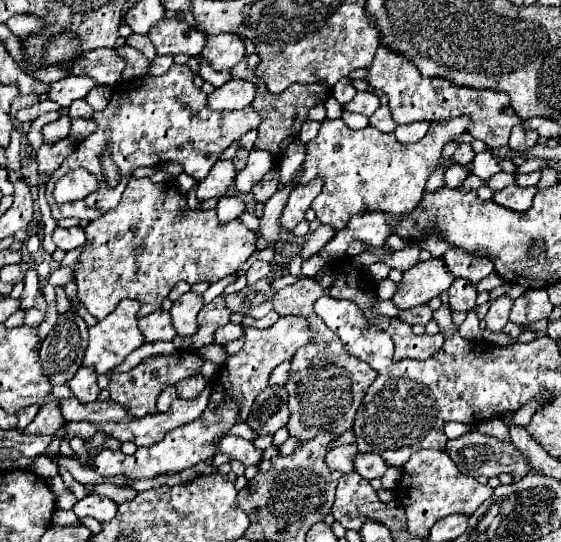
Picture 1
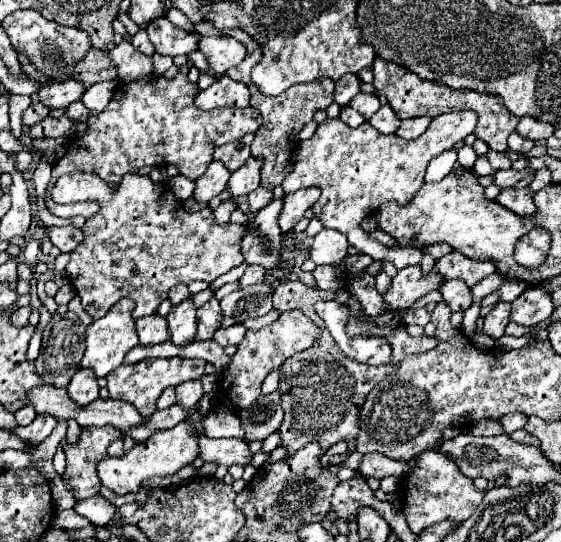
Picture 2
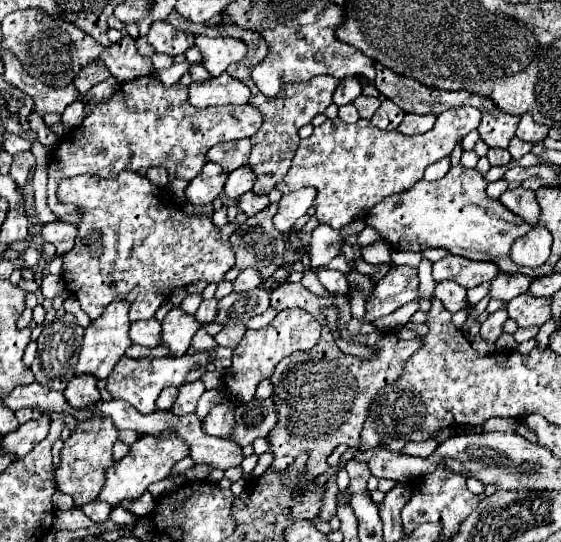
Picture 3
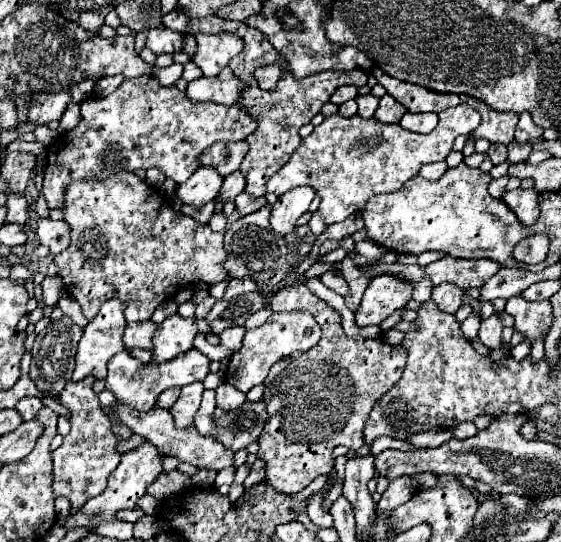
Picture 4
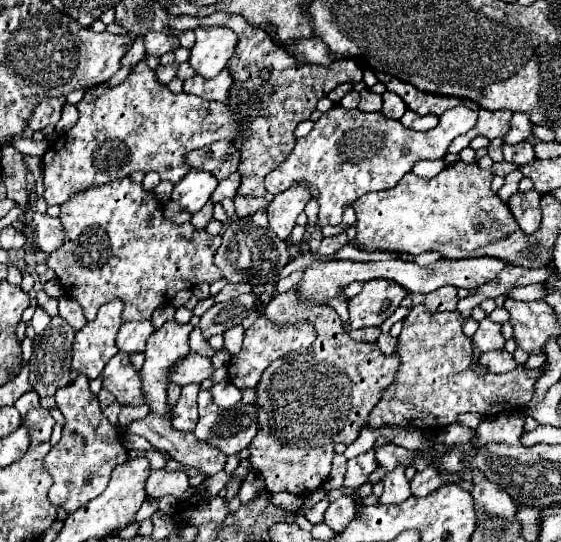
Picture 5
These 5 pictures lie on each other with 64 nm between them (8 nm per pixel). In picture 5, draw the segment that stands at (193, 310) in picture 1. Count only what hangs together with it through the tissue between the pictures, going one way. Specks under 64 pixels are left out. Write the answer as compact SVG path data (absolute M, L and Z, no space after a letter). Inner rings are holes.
M166 322L160 330L156 330L148 342L146 342L146 362L140 370L140 382L144 388L144 400L148 400L150 412L156 412L158 416L170 416L170 406L166 402L166 386L168 386L168 374L172 372L172 368L184 360L184 356L188 356L190 348L188 348L188 334L192 330L192 324L176 324L176 322Z

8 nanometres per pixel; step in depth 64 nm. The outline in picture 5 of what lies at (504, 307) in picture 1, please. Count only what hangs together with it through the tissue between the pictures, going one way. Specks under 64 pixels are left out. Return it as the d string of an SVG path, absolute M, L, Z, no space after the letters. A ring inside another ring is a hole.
M484 318L472 336L472 346L480 354L492 352L492 350L504 350L504 344L506 344L506 340L500 332L500 324L492 322L490 318Z

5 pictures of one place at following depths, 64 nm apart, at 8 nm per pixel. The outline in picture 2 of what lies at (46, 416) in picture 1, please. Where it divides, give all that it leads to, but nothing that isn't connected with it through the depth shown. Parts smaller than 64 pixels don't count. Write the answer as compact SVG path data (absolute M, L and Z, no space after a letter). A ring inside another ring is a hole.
M40 414L40 416L34 418L32 424L18 426L16 430L12 430L12 434L20 436L20 440L26 442L26 444L40 444L46 436L50 436L54 426L56 426L56 418L54 416Z

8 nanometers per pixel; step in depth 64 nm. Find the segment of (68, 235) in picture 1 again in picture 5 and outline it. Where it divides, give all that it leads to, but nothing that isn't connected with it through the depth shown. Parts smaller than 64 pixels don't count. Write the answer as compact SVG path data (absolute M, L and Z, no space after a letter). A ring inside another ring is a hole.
M36 212L32 216L30 228L34 232L34 240L36 240L38 248L44 250L44 252L56 250L62 244L62 240L64 240L64 230L62 230L60 220L58 218L52 218L48 214Z

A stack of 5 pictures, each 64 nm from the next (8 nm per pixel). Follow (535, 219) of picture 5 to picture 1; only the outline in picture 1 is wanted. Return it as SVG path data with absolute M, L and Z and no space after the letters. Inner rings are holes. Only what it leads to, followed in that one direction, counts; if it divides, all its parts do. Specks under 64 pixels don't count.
M508 186L508 188L494 194L494 202L504 208L516 210L516 212L526 212L532 206L532 198L536 192L538 192L536 186L528 186L528 188Z

